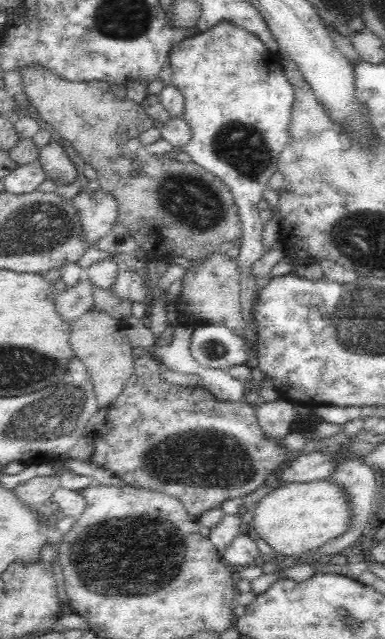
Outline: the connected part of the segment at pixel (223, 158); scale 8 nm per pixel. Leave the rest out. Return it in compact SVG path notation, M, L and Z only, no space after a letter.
M220 21L209 30L193 32L189 38L178 42L171 49L169 60L172 69L171 85L176 86L183 95L185 110L182 118L191 130L191 139L178 152L188 154L194 164L222 181L233 192L239 208L243 235L240 239L241 253L236 261L242 273L240 278L242 319L257 338L258 329L252 306L259 289L256 287L256 276L252 276L249 272L252 264L260 260L267 250L264 248L261 235L265 221L260 218L256 205L262 198L262 191L267 189L269 181L277 172L278 158L289 140L287 130L292 116L294 88L283 74L282 66L278 66L278 57L266 50L254 34L236 26L232 21Z

